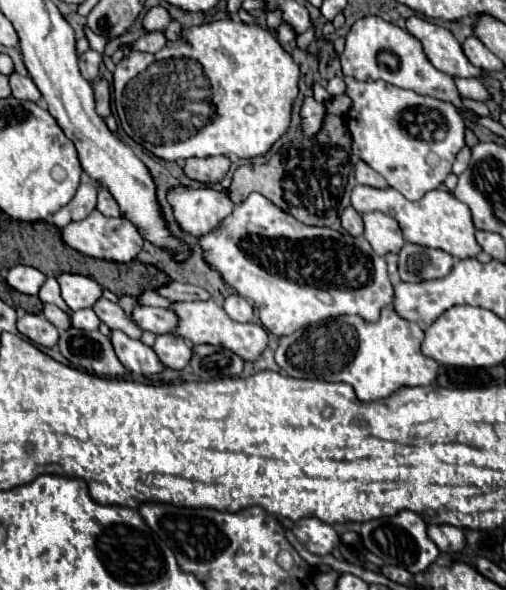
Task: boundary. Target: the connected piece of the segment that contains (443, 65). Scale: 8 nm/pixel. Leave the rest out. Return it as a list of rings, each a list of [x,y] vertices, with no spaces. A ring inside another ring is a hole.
[[[413,16],[407,20],[407,30],[423,44],[427,58],[437,70],[453,78],[479,78],[483,74],[467,60],[461,50],[461,44],[447,28]]]

